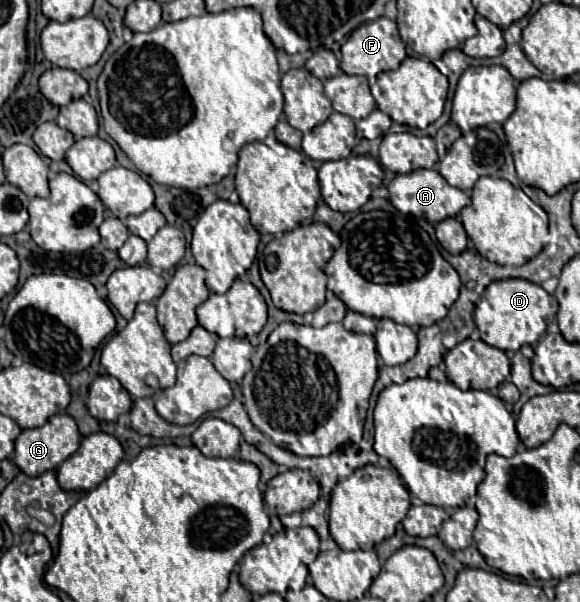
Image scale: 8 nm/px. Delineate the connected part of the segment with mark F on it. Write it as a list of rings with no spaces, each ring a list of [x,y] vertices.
[[[378,17],[370,23],[360,25],[348,36],[348,41],[342,45],[342,59],[340,69],[348,75],[362,75],[362,77],[374,77],[388,69],[398,69],[400,61],[406,57],[406,45],[402,43],[398,35],[398,27],[388,17]]]

